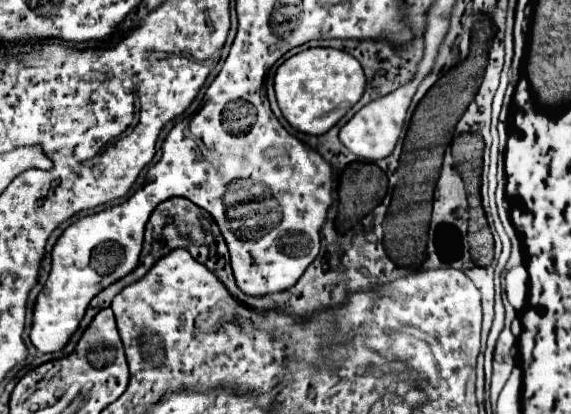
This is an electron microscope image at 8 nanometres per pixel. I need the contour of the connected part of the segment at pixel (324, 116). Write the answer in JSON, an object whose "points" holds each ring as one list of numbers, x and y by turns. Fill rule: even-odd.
{"points":[[315,47,289,57,275,73,275,93,283,117,301,133,327,133,365,91,365,75,355,57,339,49]]}

